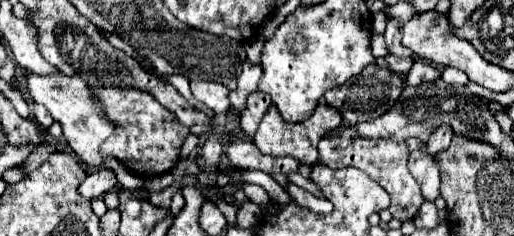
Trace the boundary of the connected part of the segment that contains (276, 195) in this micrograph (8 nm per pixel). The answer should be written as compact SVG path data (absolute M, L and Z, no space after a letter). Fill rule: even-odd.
M236 169L242 173L246 182L252 182L252 184L262 186L262 188L270 194L270 198L272 198L274 202L278 202L278 204L282 204L282 206L294 202L294 200L290 198L290 194L288 194L272 176L268 176L268 174L264 174L264 172L254 172L254 170Z

